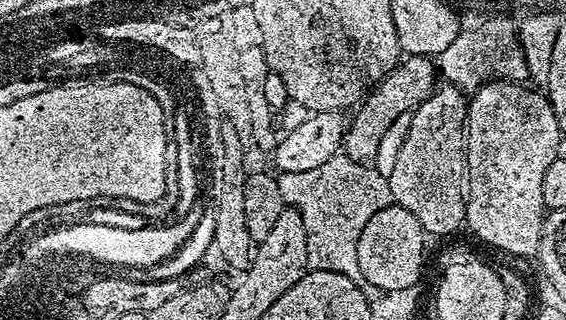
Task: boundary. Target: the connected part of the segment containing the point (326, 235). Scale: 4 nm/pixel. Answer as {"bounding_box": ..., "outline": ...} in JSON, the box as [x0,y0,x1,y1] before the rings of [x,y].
{"bounding_box":[278,154,392,277],"outline":[[[345,154],[328,158],[316,170],[304,174],[278,172],[278,185],[283,201],[292,201],[304,218],[304,234],[308,234],[308,262],[316,272],[339,272],[357,277],[357,242],[368,220],[392,204],[390,181],[369,163],[353,160]]]}

